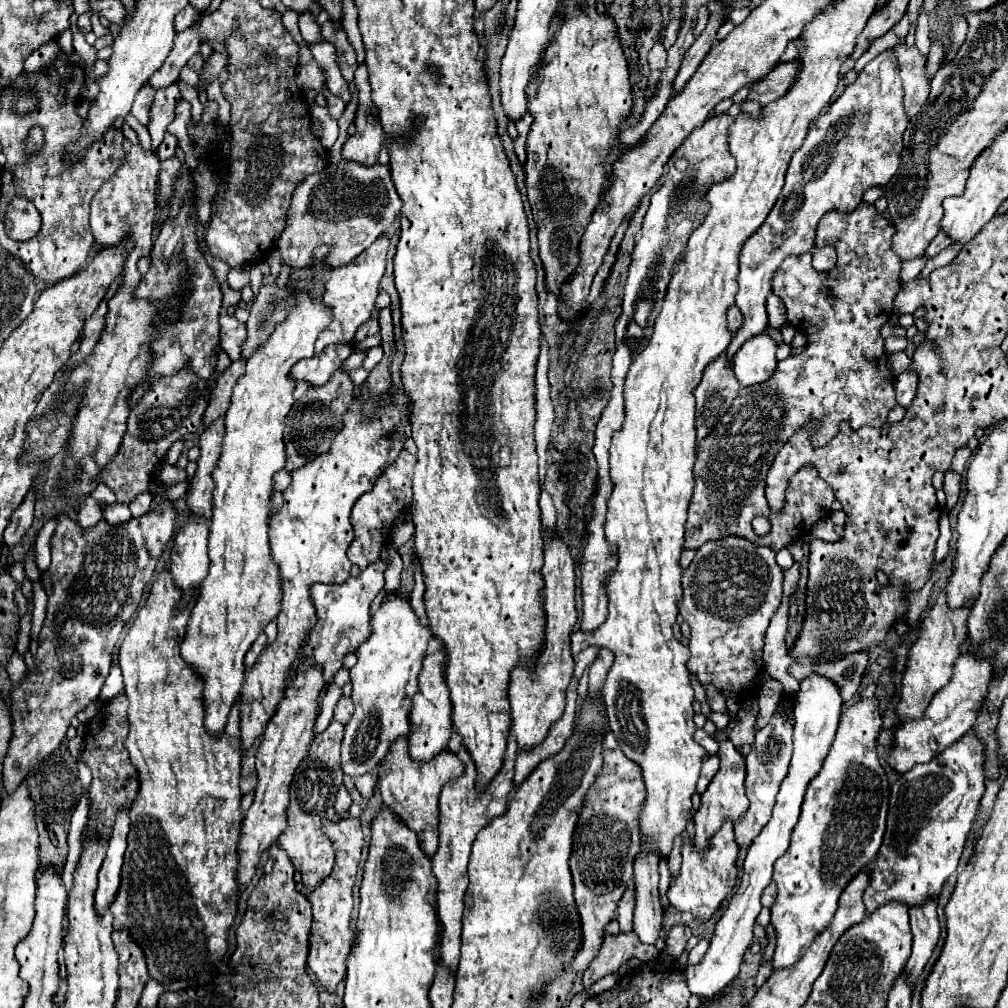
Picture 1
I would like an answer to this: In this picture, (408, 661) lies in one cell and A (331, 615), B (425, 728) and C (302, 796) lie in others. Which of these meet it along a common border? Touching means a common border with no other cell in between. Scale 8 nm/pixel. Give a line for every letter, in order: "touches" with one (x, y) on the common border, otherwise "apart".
A: touches (368, 634)
B: touches (413, 695)
C: touches (339, 751)

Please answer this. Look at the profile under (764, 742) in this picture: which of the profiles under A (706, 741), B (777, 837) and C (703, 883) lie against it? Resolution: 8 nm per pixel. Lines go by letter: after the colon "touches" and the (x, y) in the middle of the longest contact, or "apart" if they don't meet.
A: apart
B: touches (783, 777)
C: touches (734, 837)

